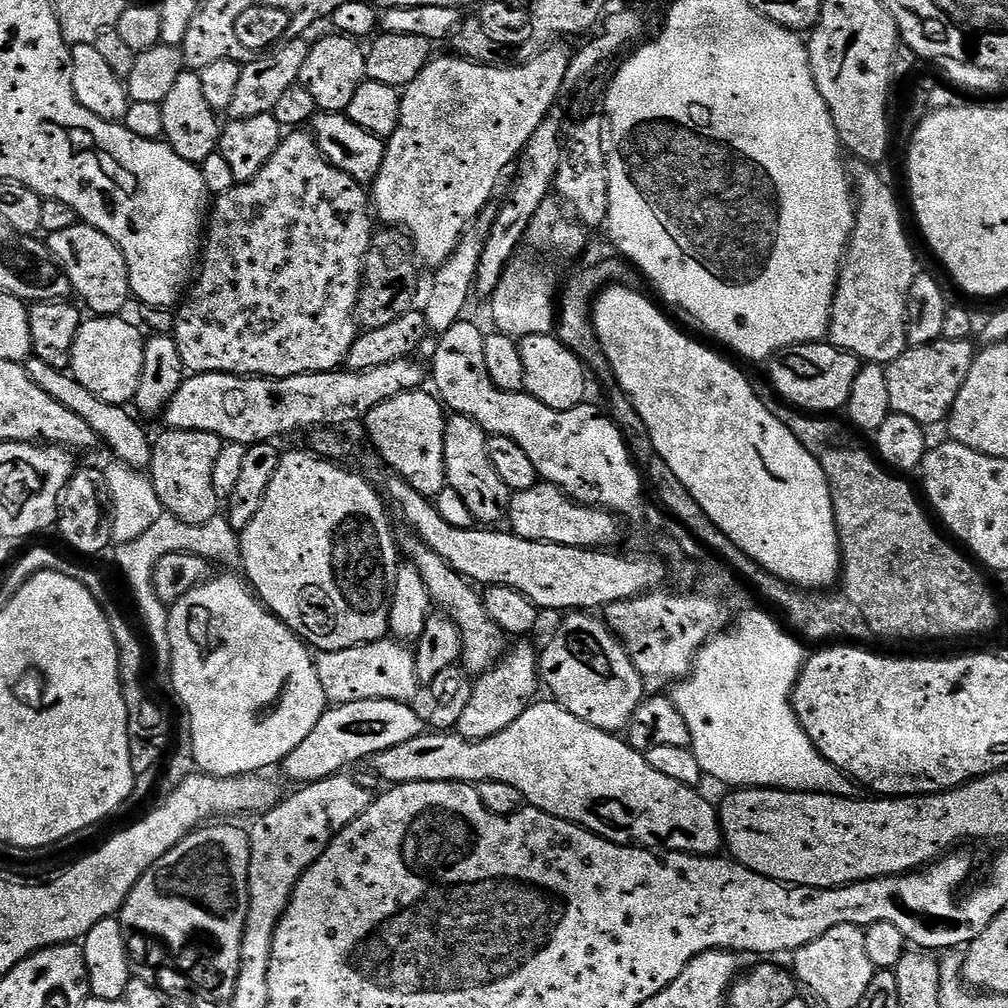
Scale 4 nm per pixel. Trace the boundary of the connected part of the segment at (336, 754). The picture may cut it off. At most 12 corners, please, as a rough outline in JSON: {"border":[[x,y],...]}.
{"border":[[411,703],[329,707],[283,760],[303,786],[423,736]]}

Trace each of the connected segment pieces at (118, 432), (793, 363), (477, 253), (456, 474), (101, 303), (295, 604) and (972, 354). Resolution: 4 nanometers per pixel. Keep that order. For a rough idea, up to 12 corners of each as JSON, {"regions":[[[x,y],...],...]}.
{"regions":[[[29,359],[32,381],[78,414],[119,463],[151,469],[153,437],[125,405]],[[830,342],[784,348],[767,361],[789,405],[836,414],[862,361]],[[485,208],[435,269],[422,305],[429,333],[461,320],[495,220]],[[445,419],[447,487],[473,521],[496,526],[513,493],[477,420]],[[78,222],[47,237],[83,307],[123,313],[130,301],[122,250]],[[285,451],[239,533],[320,652],[389,635],[398,540],[358,473]],[[909,346],[886,365],[897,416],[943,425],[978,353]]]}

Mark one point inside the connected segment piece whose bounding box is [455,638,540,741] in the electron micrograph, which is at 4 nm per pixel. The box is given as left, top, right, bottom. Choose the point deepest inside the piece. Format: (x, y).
(499, 696)

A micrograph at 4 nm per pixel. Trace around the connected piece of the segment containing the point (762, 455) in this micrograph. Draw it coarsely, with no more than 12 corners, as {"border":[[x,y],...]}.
{"border":[[642,293],[592,325],[653,453],[758,566],[831,589],[819,459]]}

